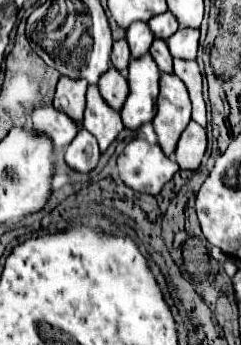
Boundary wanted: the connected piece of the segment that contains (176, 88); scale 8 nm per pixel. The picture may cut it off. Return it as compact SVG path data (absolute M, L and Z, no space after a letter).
M161 74L159 112L153 118L159 146L167 156L175 152L177 140L191 120L191 100L183 80L177 74Z

